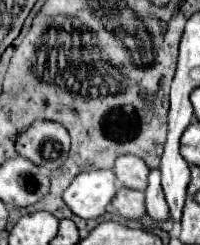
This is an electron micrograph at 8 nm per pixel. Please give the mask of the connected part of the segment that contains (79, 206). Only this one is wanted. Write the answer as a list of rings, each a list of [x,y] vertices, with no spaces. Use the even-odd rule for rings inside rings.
[[[98,169],[78,175],[64,191],[66,205],[82,219],[98,219],[118,193],[114,171]]]

